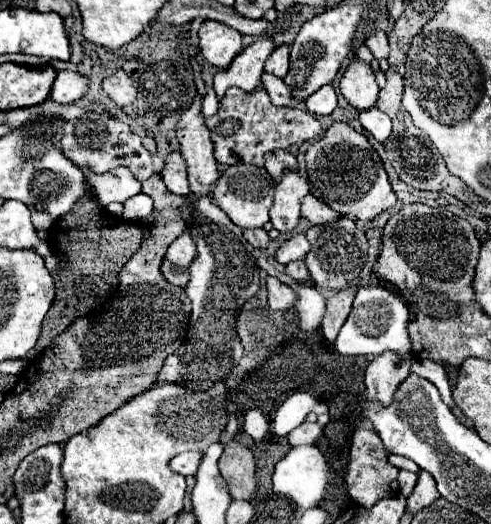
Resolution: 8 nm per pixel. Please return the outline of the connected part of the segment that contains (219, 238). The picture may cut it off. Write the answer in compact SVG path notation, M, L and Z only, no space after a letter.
M188 195L186 199L182 215L192 237L196 233L198 247L198 255L190 265L190 283L186 285L186 293L192 299L190 337L166 359L158 383L174 381L196 391L208 391L210 387L224 383L242 357L236 319L242 303L260 291L260 267L252 255L252 245L242 237L242 229L236 227L210 197L196 199L194 195Z

